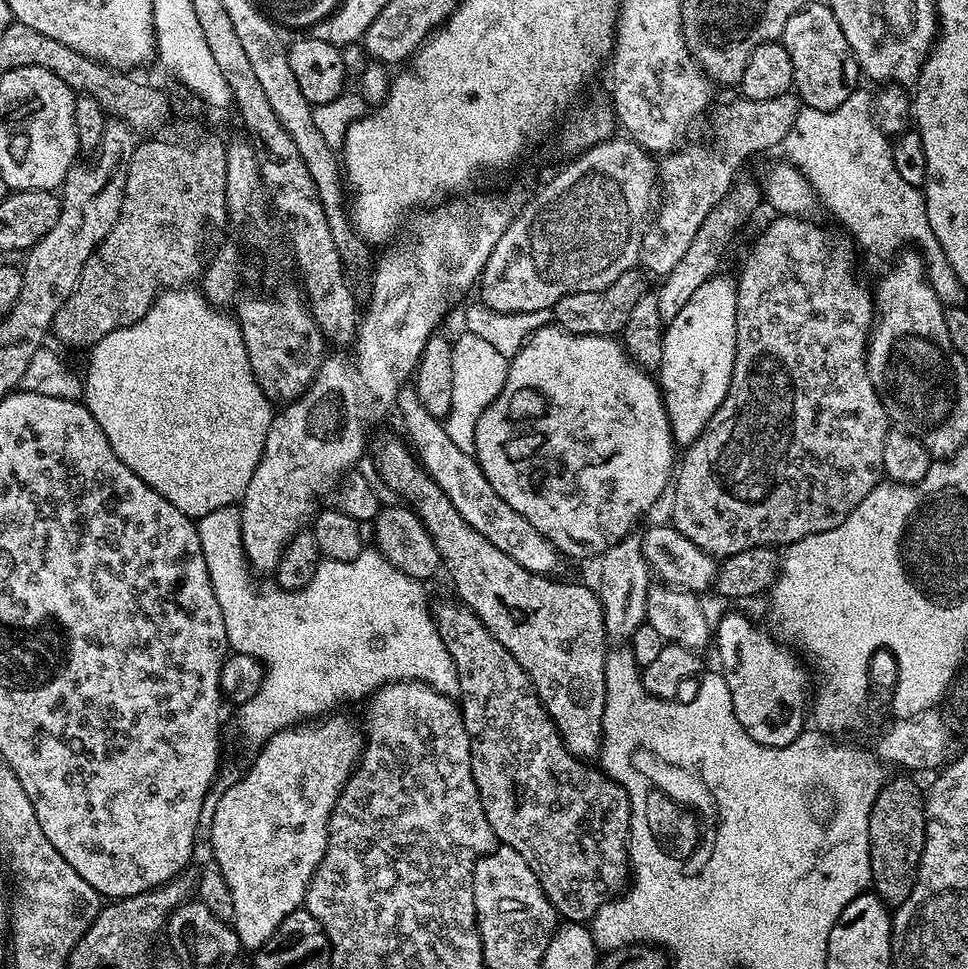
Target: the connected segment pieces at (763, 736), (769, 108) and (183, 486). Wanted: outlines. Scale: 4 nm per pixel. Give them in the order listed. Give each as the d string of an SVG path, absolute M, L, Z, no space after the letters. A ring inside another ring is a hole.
M732 612L721 618L717 628L715 625L714 648L716 644L716 656L720 659L718 668L726 686L730 686L734 714L742 730L762 746L781 748L794 742L805 731L806 709L810 704L809 669L791 647L769 633L768 636L758 625Z
M792 92L779 95L778 98L762 100L741 96L735 99L716 113L711 113L712 141L705 148L700 144L693 148L684 146L667 153L661 159L664 161L659 161L658 180L662 191L658 196L658 207L645 227L640 243L639 267L645 273L653 272L656 278L663 278L673 270L689 249L690 242L694 241L706 216L734 187L740 163L755 152L764 152L767 148L779 149L802 109L799 97Z
M185 286L169 288L161 292L141 320L106 334L106 338L102 338L95 344L90 352L92 357L88 360L88 377L85 375L82 380L84 385L82 403L90 410L90 414L98 422L98 426L102 426L114 454L118 454L118 458L122 462L126 462L126 466L130 466L130 470L134 470L134 474L138 474L138 478L142 478L142 482L146 482L146 486L150 486L158 494L162 494L162 498L166 498L166 502L170 502L170 506L178 506L178 510L182 510L182 514L197 521L214 510L233 507L243 497L246 486L250 484L250 478L254 476L254 470L262 458L262 450L266 446L266 434L272 425L274 405L271 400L266 398L266 394L262 394L262 390L254 378L254 370L250 370L250 358L246 354L246 346L242 342L240 325L229 317L228 321L220 313L223 311L205 298L203 291L196 289L195 292L194 289L195 287Z

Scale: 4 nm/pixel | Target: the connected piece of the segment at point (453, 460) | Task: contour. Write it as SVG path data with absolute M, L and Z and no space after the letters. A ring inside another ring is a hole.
M401 387L394 408L395 411L400 411L400 416L404 419L404 428L409 436L407 439L414 449L420 467L442 490L442 494L450 498L454 510L458 510L461 518L478 534L482 534L486 542L498 546L502 554L514 558L518 566L537 574L555 573L552 571L559 566L561 560L556 547L496 493L494 486L490 486L483 470L477 464L475 455L458 450L458 446L450 442L443 423L426 410L426 406L418 398L415 387Z

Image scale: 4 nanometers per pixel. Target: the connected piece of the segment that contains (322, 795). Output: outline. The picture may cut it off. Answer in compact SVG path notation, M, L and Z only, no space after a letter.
M328 714L315 722L301 722L291 728L283 728L278 734L271 736L269 740L263 741L259 745L260 753L253 758L248 773L245 771L235 784L230 785L212 808L214 809L212 812L212 852L216 855L213 856L214 862L222 870L222 874L226 878L226 886L230 886L230 894L234 898L234 914L230 923L238 934L241 949L261 948L270 938L270 934L274 934L274 930L278 930L278 926L282 926L282 918L286 918L286 914L290 914L305 903L308 895L308 883L312 881L316 867L322 862L328 841L328 819L344 788L344 783L351 776L353 768L356 767L362 751L362 732L357 721L355 724L354 721L347 720L344 716L336 715Z

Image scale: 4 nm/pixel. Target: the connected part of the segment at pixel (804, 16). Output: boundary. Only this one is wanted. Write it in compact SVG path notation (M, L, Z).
M809 2L794 13L786 22L782 43L790 54L795 91L807 107L832 111L858 88L856 79L862 76L860 64L850 50L850 42L846 42L846 34L842 34L842 26L838 26L838 18L834 18L827 3Z

